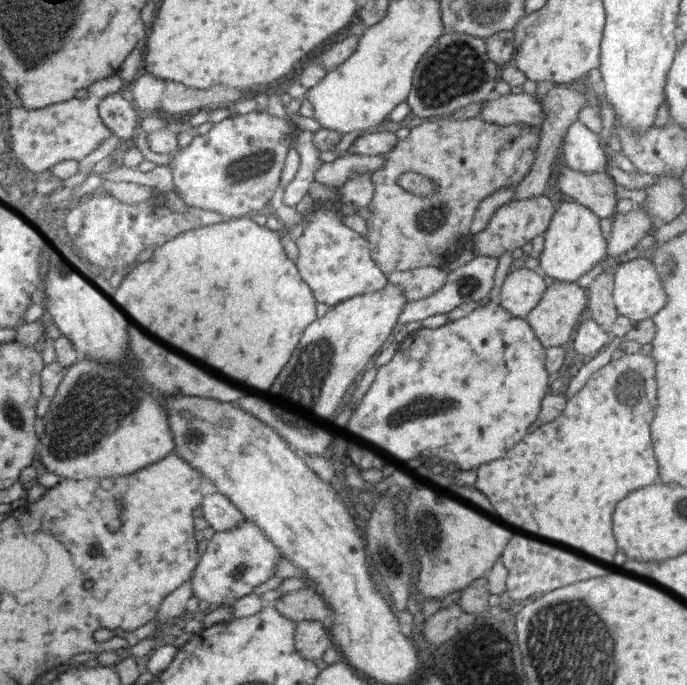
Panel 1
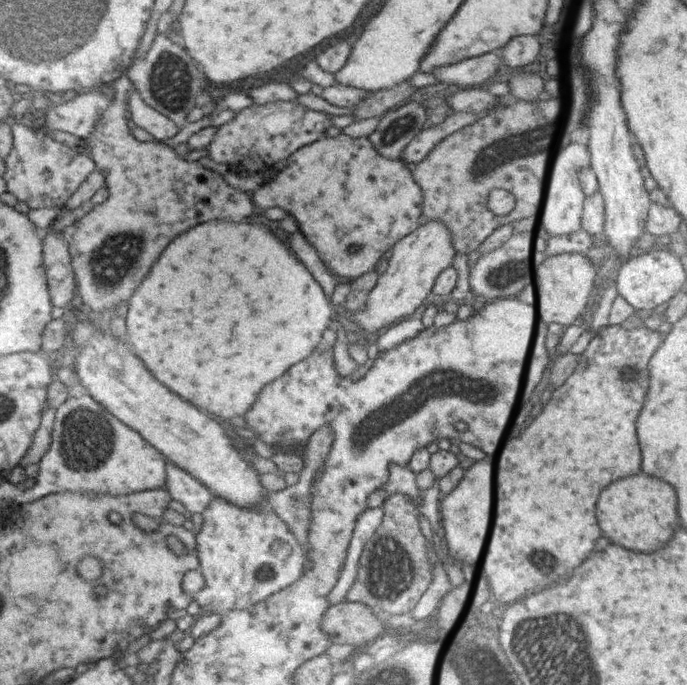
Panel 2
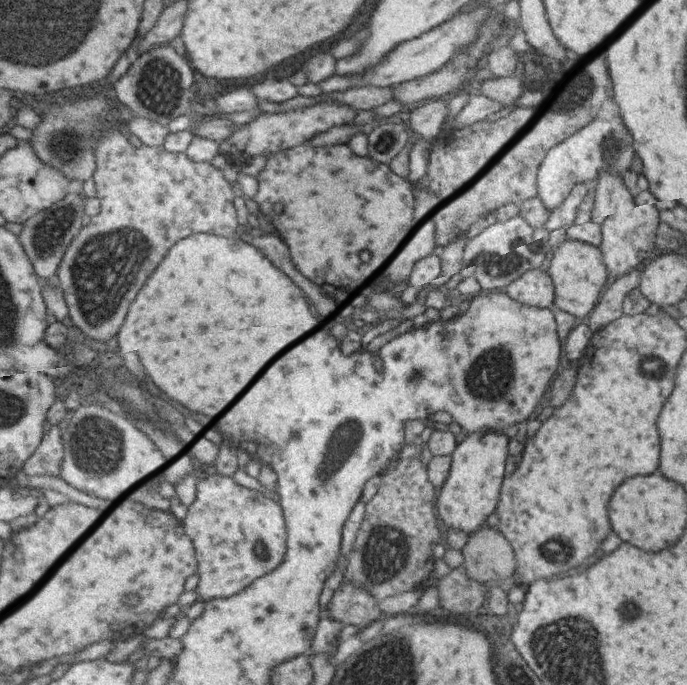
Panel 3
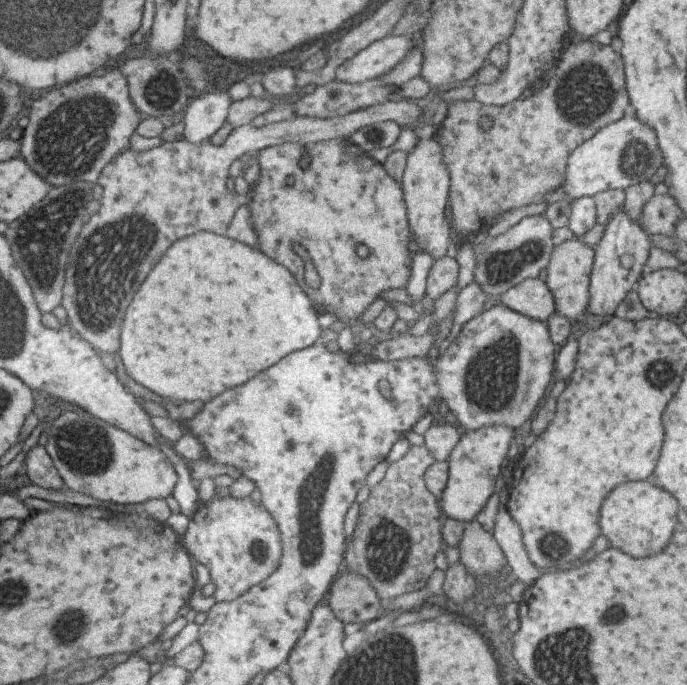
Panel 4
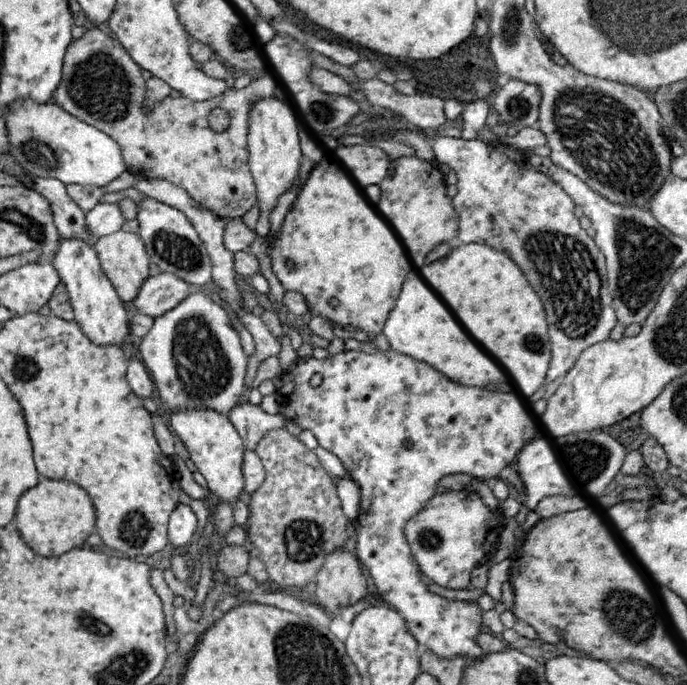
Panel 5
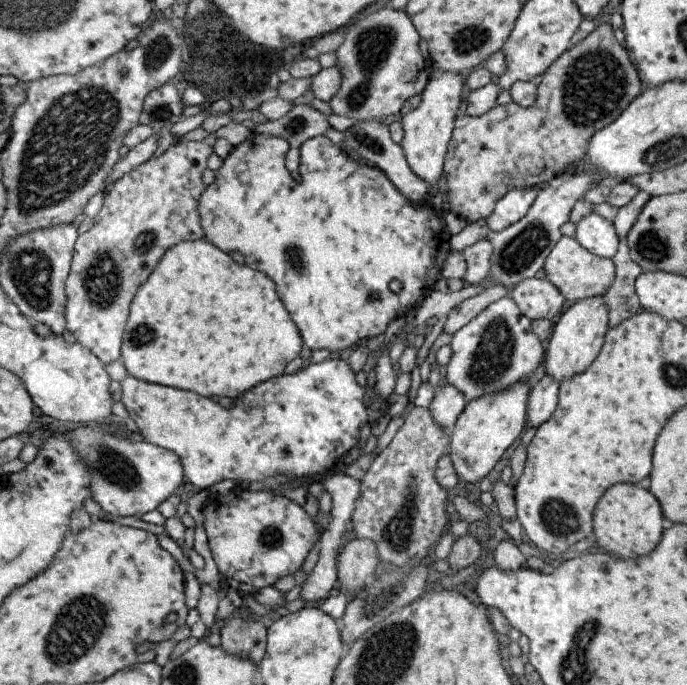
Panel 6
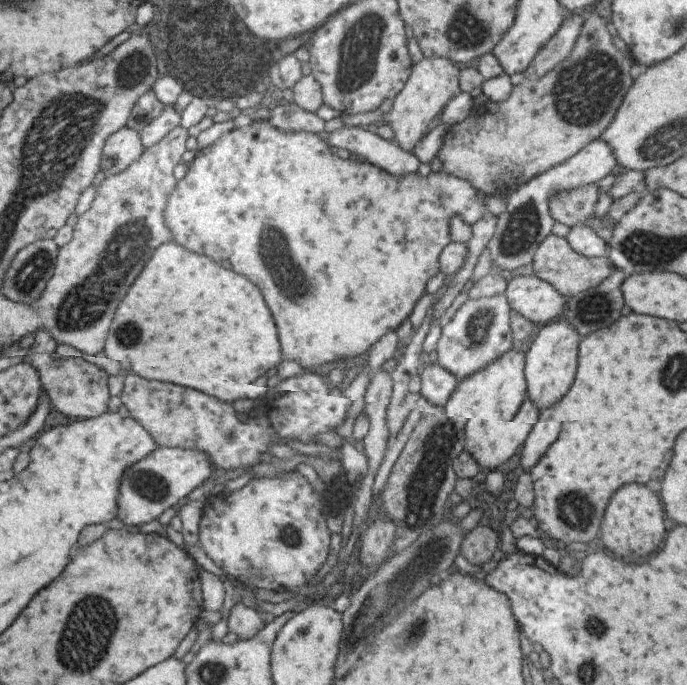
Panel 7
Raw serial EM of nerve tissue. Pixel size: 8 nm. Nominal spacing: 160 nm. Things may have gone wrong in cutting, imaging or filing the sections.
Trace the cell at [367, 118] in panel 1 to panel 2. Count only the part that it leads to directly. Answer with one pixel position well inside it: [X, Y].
[388, 53]

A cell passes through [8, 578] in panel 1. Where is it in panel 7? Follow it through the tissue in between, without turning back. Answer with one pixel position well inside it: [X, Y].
[138, 596]

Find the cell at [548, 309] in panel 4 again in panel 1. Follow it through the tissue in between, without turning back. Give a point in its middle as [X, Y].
[522, 290]

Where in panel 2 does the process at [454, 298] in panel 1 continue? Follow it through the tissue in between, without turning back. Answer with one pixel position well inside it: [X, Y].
[502, 274]

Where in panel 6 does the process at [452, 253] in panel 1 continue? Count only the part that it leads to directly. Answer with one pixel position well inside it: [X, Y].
[511, 147]

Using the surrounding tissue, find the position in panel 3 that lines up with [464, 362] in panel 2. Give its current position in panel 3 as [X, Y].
[456, 350]

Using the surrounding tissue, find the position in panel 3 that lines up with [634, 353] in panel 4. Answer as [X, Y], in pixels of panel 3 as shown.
[637, 346]

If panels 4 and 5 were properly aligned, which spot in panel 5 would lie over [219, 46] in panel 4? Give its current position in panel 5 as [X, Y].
[460, 51]

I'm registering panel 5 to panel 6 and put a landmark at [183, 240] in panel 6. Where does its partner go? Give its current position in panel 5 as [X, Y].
[493, 247]

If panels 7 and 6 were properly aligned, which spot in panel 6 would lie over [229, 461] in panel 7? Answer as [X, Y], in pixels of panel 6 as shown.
[217, 460]

